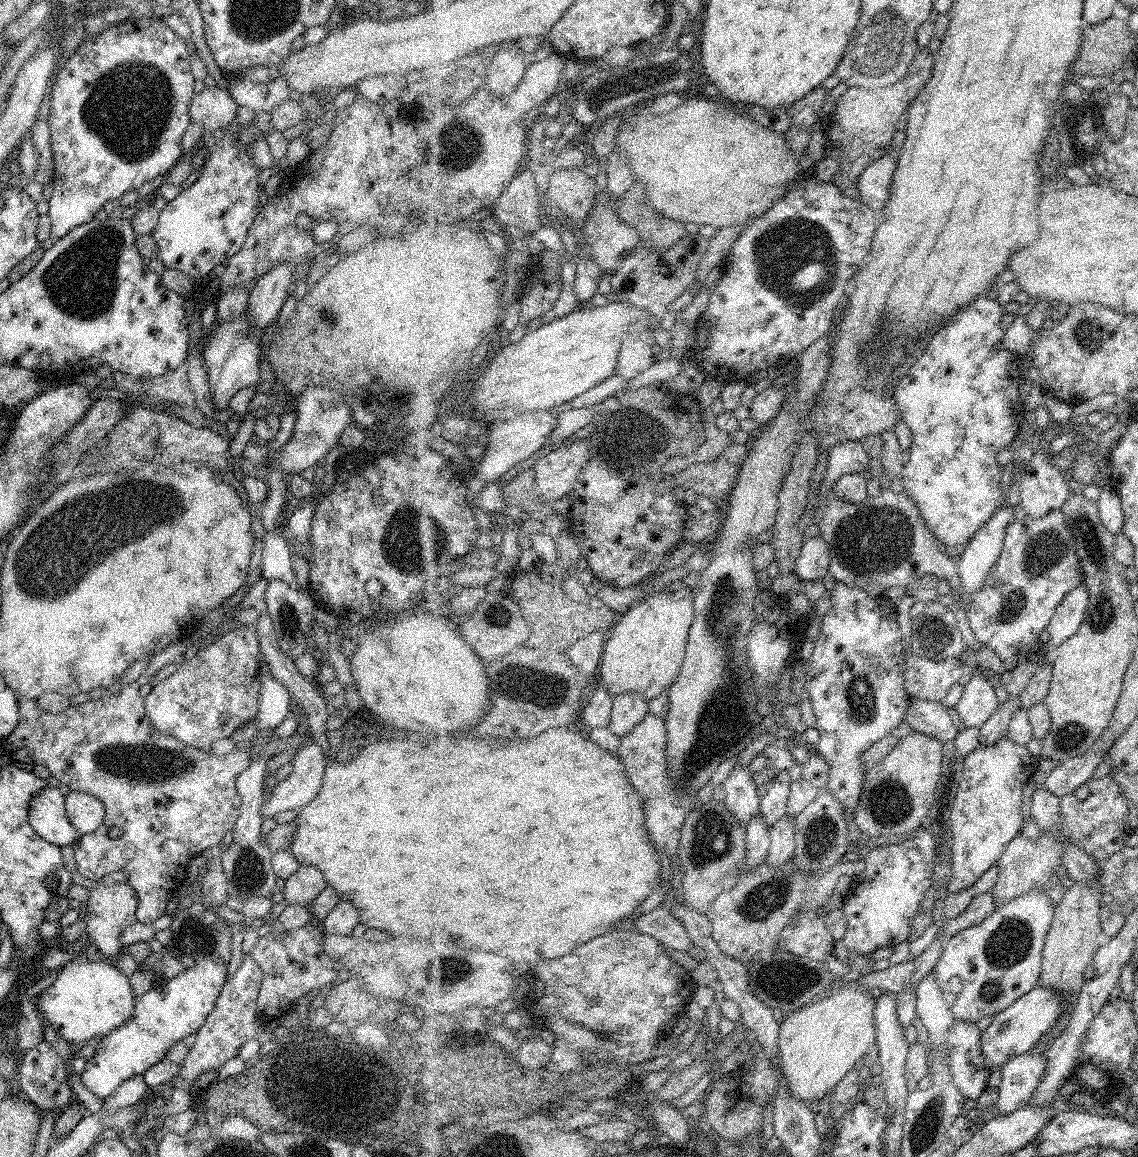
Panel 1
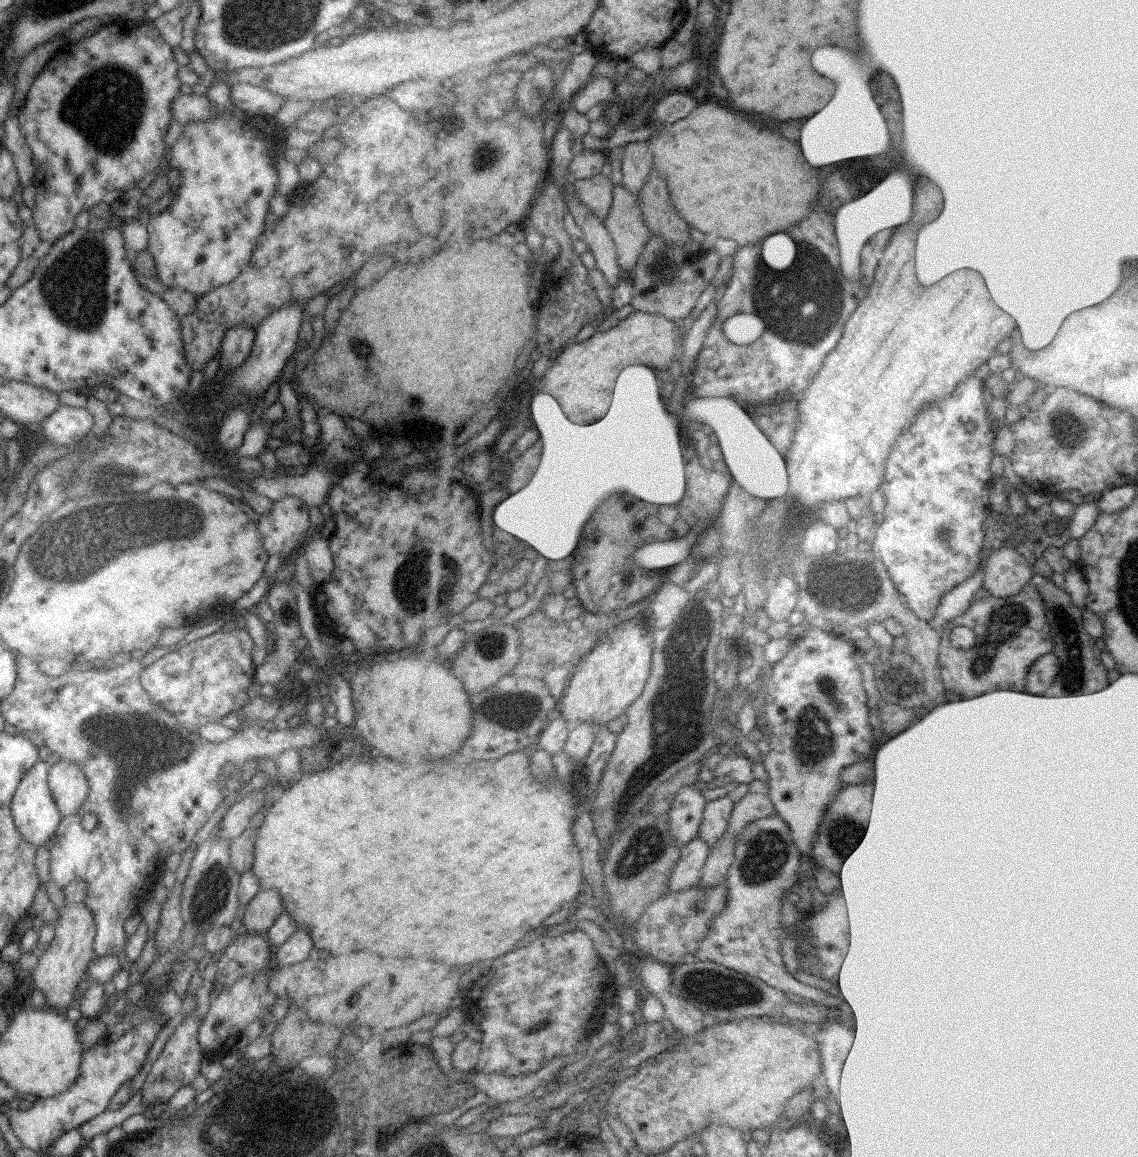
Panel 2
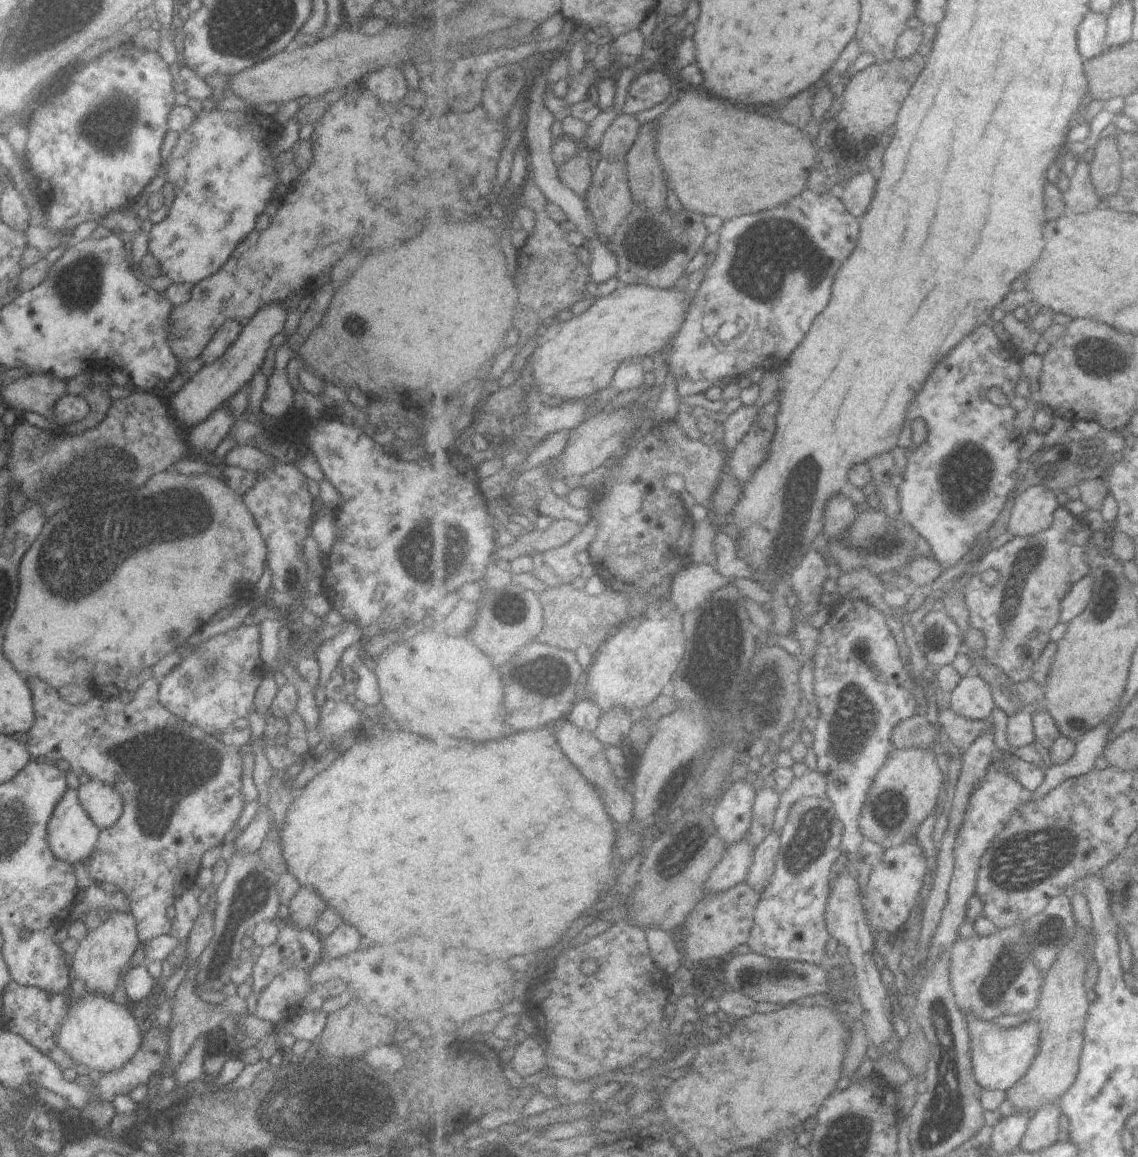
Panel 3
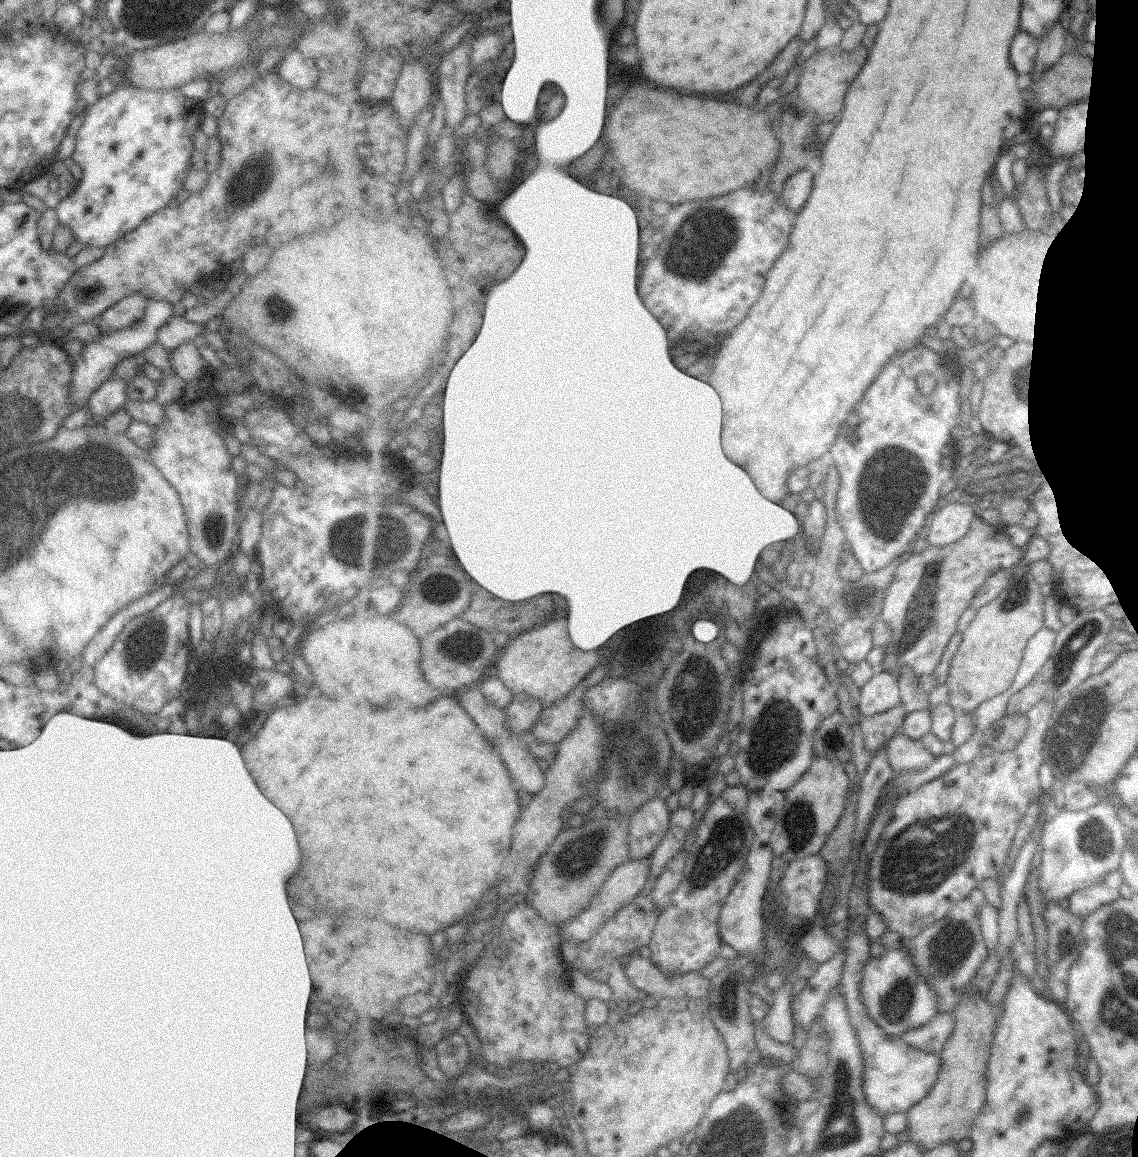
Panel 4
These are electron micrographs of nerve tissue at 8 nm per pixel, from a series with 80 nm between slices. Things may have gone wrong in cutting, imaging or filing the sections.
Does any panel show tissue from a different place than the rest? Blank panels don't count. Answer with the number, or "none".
none

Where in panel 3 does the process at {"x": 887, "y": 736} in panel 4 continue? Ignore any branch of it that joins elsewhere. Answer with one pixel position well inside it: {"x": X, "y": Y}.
{"x": 964, "y": 733}

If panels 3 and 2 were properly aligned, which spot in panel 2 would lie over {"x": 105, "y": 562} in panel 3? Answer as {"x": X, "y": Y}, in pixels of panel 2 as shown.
{"x": 101, "y": 557}

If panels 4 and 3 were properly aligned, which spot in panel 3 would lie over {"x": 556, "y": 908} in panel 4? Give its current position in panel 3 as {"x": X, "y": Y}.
{"x": 645, "y": 919}

